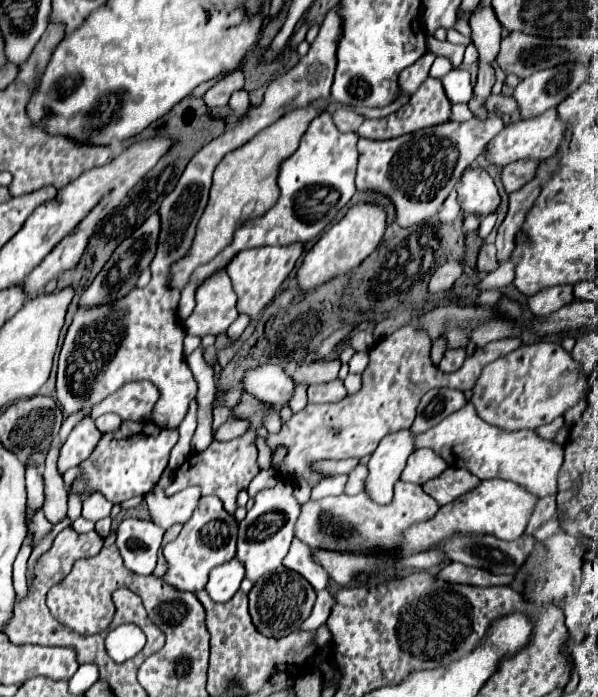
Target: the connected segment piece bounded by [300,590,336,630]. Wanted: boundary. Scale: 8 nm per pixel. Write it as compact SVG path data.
M328 590L318 592L316 606L314 606L310 618L304 620L304 624L302 624L300 628L302 628L302 630L316 630L316 628L320 628L320 626L324 624L324 620L328 618L328 614L332 612L334 604L336 604L336 600L334 600L334 596L332 596Z

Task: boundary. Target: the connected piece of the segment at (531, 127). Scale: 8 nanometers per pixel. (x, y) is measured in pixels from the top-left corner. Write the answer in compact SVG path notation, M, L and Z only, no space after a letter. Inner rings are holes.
M556 108L546 110L544 114L540 114L532 120L512 122L510 126L502 128L502 132L496 138L492 138L492 142L488 144L490 162L494 162L498 166L506 166L508 162L514 162L514 160L520 160L520 158L534 158L534 160L542 162L542 160L550 158L552 154L556 154L556 150L564 142L564 136L566 136L566 124L560 122Z

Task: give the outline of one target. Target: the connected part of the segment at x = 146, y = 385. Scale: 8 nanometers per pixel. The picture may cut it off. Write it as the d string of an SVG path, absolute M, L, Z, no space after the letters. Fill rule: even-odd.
M132 382L124 384L120 390L104 398L98 406L94 406L91 412L92 419L98 418L100 414L114 412L124 420L134 422L146 422L152 420L152 406L160 398L158 388L150 382Z

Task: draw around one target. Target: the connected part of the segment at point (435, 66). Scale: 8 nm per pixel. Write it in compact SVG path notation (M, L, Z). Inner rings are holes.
M438 56L430 68L429 76L441 79L452 69L453 66L446 57Z

